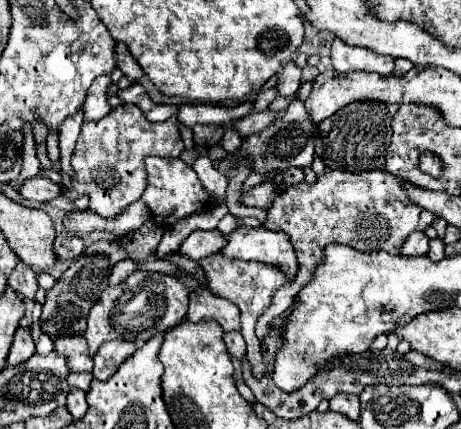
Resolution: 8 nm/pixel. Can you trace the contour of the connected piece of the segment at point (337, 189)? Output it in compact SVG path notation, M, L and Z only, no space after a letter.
M327 169L327 173L317 179L315 185L307 185L305 181L299 183L291 191L281 191L267 210L265 227L269 231L281 231L289 235L291 245L295 249L295 255L299 263L297 277L293 284L285 284L281 291L273 295L273 307L261 315L257 323L257 337L263 347L263 335L271 323L277 321L289 307L291 297L299 293L299 287L311 279L311 271L315 271L315 263L319 263L319 255L323 255L323 247L331 243L351 245L361 251L373 251L383 249L391 255L399 255L403 243L407 241L409 233L423 231L427 225L431 225L435 215L415 203L411 203L405 197L405 191L401 189L399 181L391 173L383 173L379 169L373 171L339 171L339 169Z

